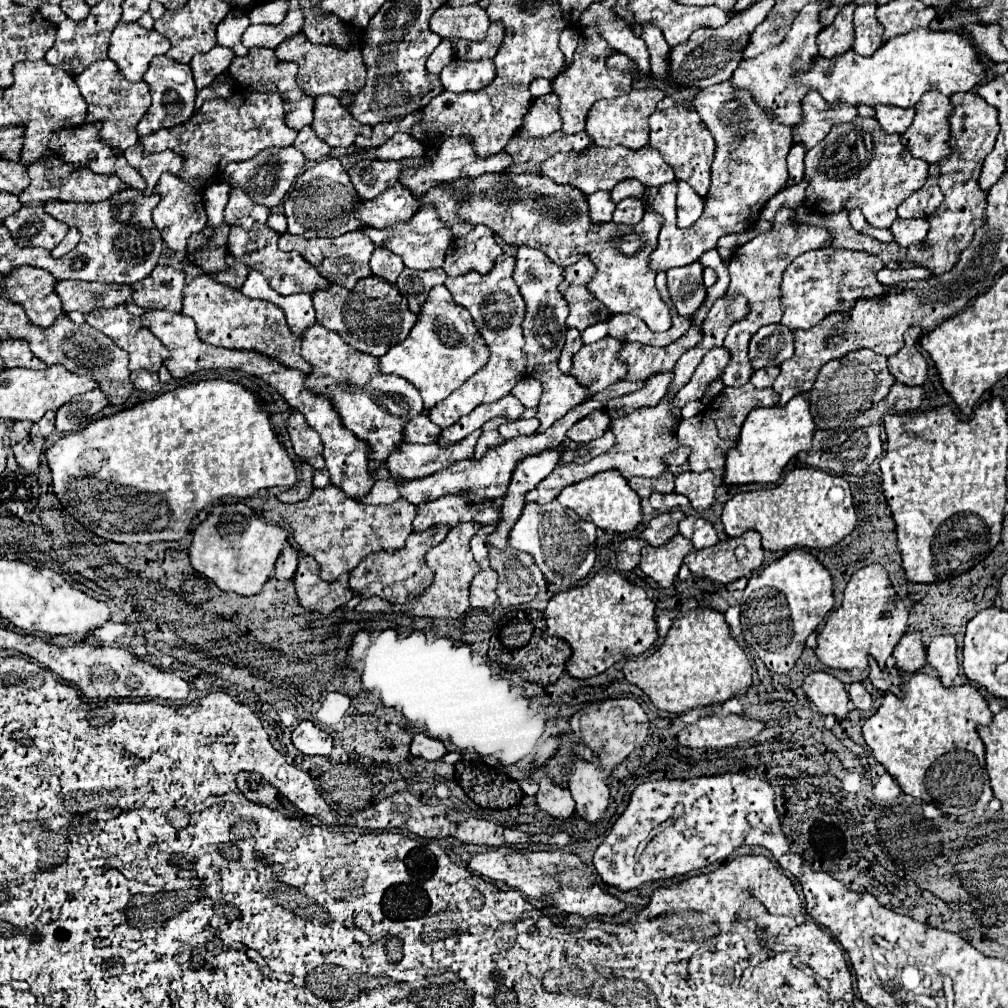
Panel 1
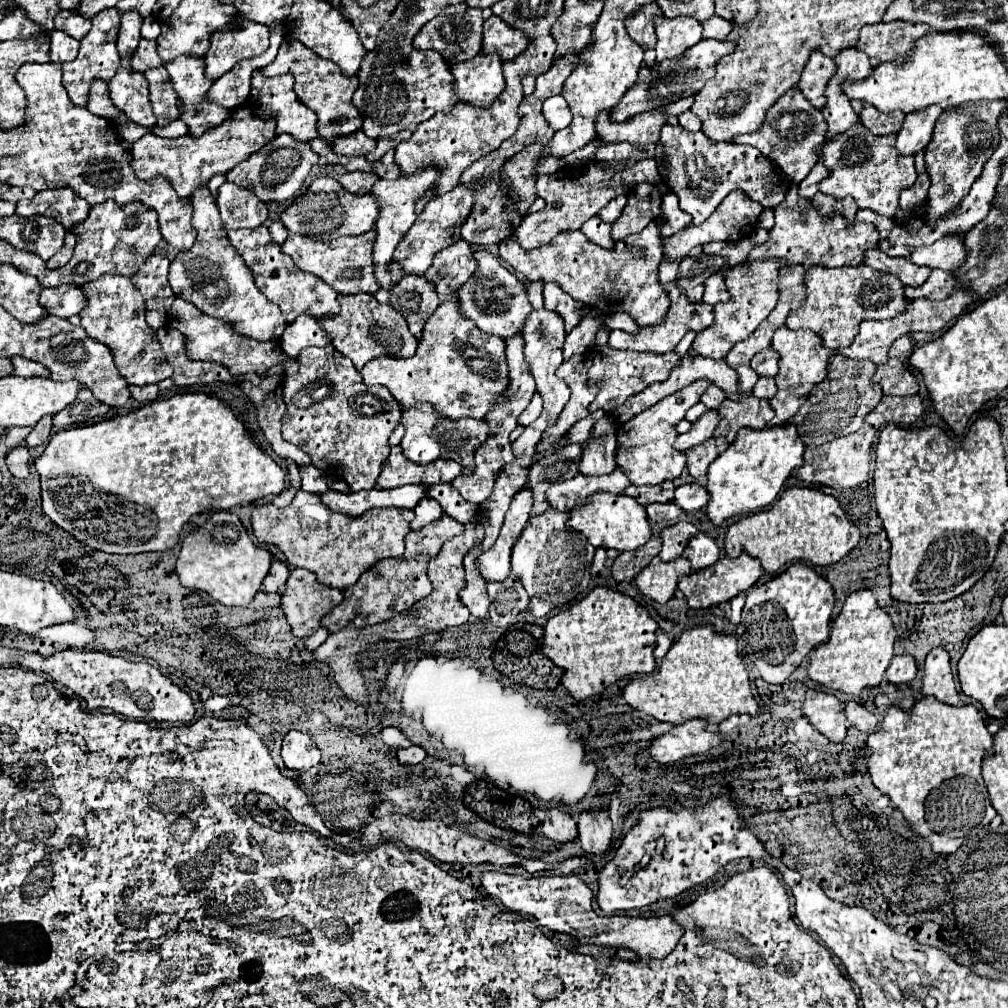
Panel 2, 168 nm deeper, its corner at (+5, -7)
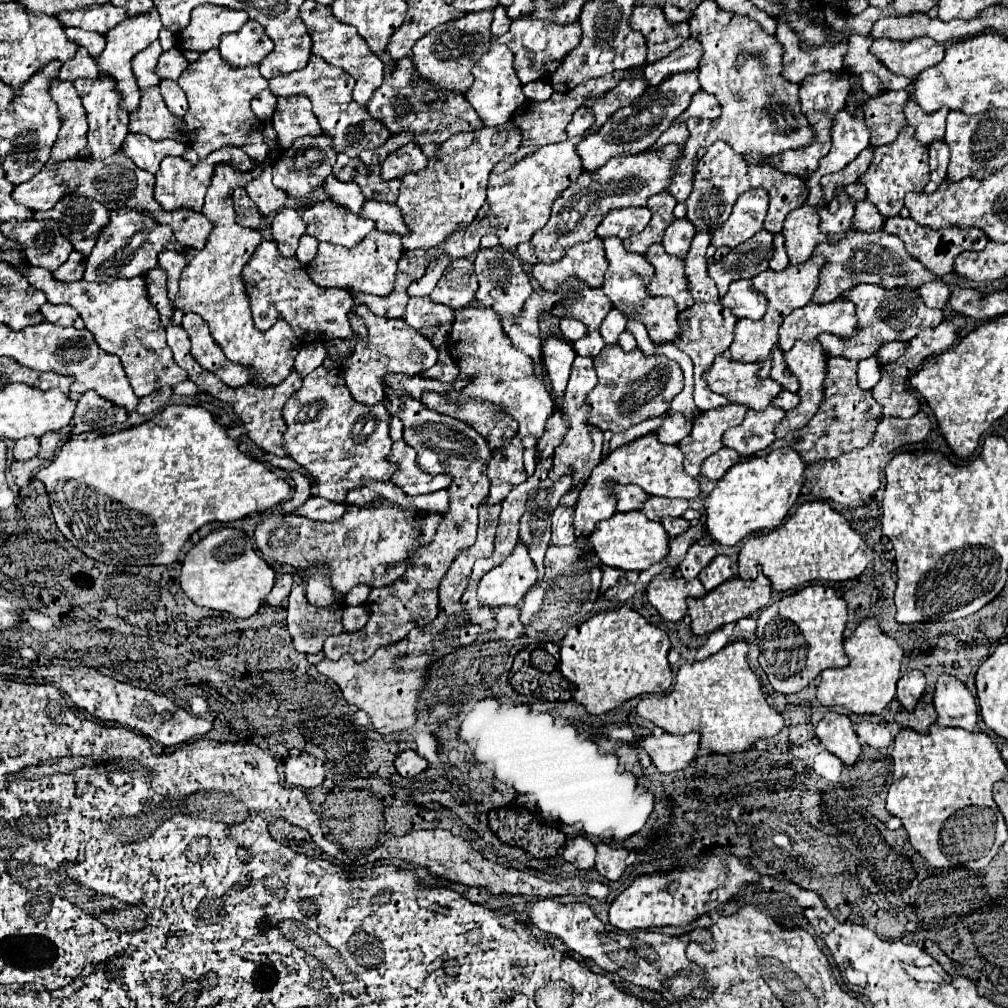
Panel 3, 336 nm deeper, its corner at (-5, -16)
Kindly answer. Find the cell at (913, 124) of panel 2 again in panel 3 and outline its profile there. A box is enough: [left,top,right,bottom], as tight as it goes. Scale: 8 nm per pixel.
[905,100,949,144]

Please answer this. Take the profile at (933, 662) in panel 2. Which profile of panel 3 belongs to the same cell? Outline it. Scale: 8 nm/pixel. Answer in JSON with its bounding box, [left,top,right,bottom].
[935,674,977,730]

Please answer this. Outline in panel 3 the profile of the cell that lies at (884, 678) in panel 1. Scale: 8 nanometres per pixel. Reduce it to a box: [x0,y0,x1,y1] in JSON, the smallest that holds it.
[895,702,937,734]

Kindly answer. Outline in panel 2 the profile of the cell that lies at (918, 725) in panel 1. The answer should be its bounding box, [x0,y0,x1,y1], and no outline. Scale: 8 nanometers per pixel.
[867,697,995,853]

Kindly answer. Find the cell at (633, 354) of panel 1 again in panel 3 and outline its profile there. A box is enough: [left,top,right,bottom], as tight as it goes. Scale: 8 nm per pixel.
[585,344,683,434]

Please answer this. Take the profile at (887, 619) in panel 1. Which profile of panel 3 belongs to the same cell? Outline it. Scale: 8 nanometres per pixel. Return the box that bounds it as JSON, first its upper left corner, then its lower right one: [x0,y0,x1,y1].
[817,618,903,714]

